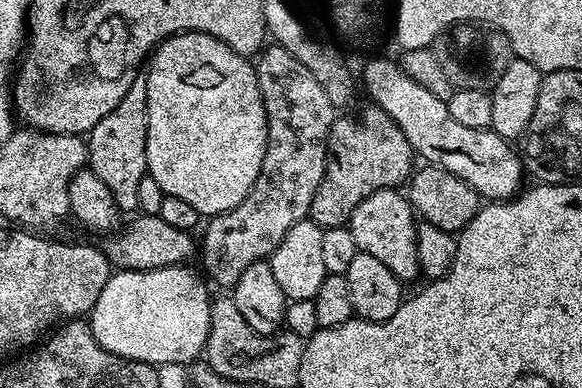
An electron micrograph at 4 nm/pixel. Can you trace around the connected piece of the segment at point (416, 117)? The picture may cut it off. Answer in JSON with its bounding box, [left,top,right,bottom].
[363,57,523,201]

